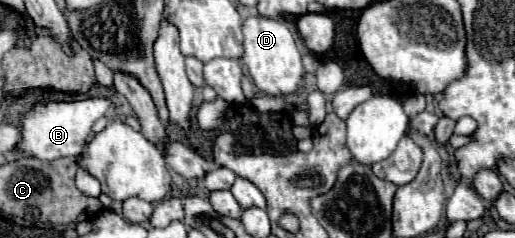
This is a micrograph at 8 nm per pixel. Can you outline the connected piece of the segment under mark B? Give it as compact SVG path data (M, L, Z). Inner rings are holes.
M79 98L75 102L39 102L33 112L27 114L21 122L23 142L17 148L19 156L35 156L41 160L57 158L77 158L83 152L83 142L89 136L89 130L95 120L99 120L111 100L109 98Z

